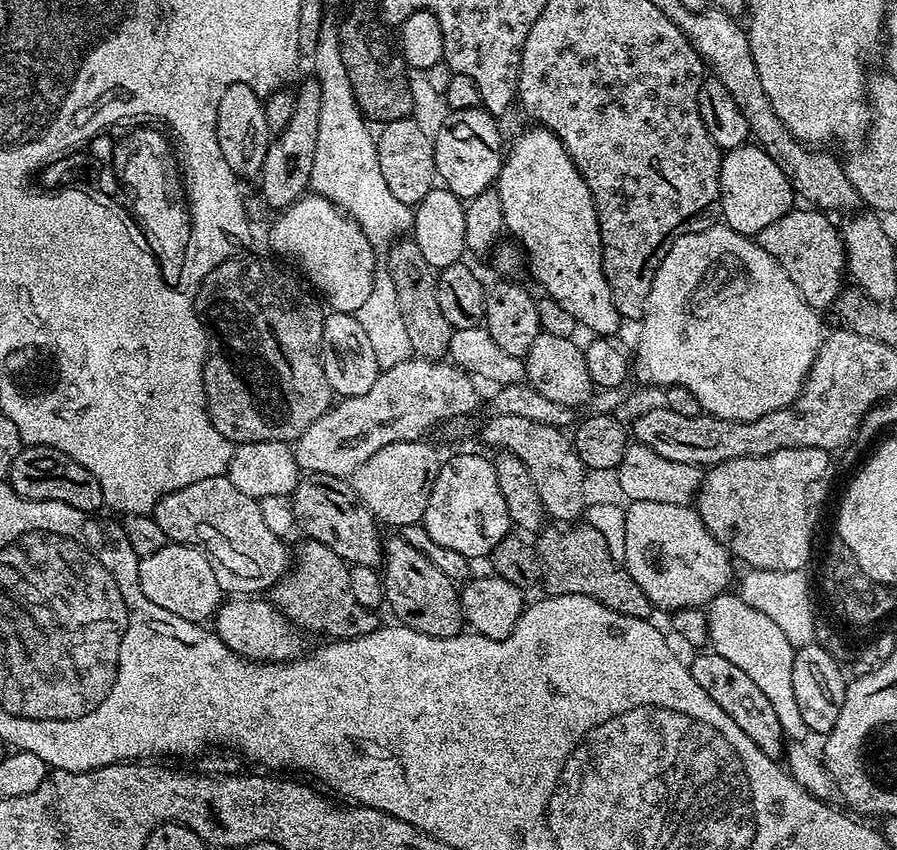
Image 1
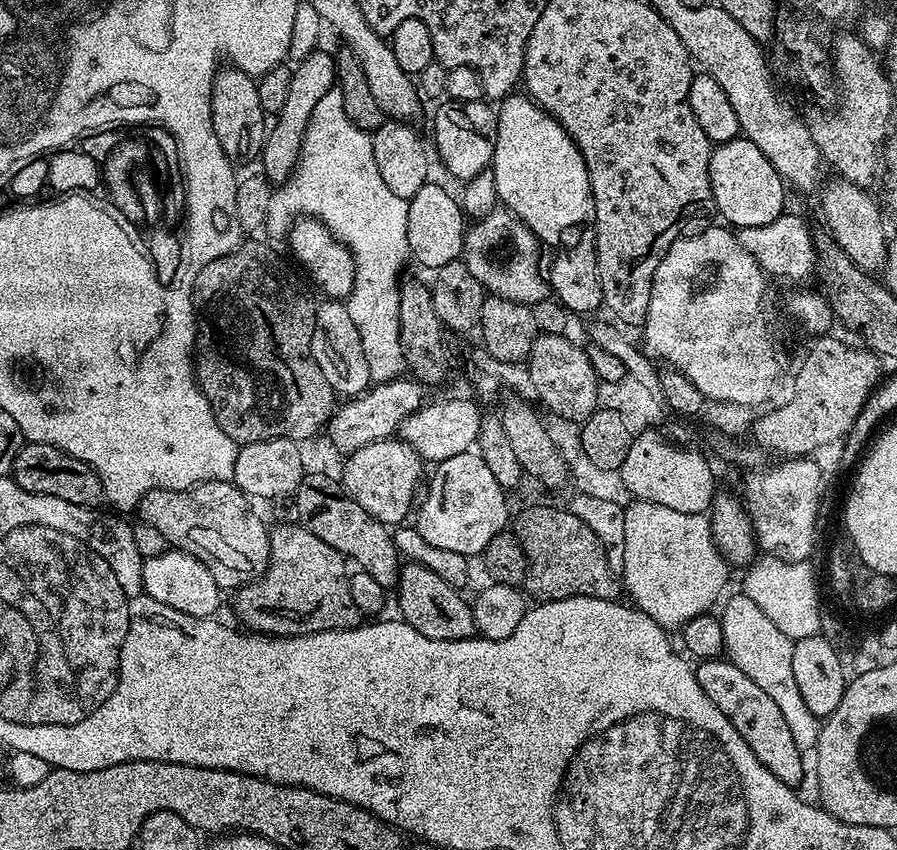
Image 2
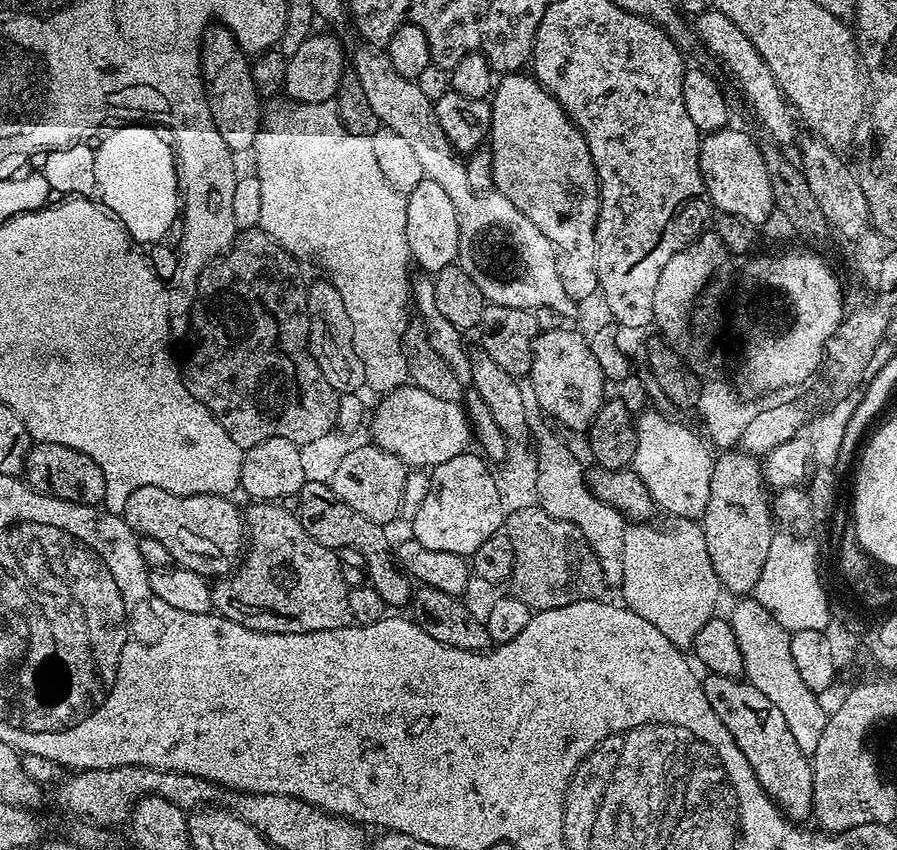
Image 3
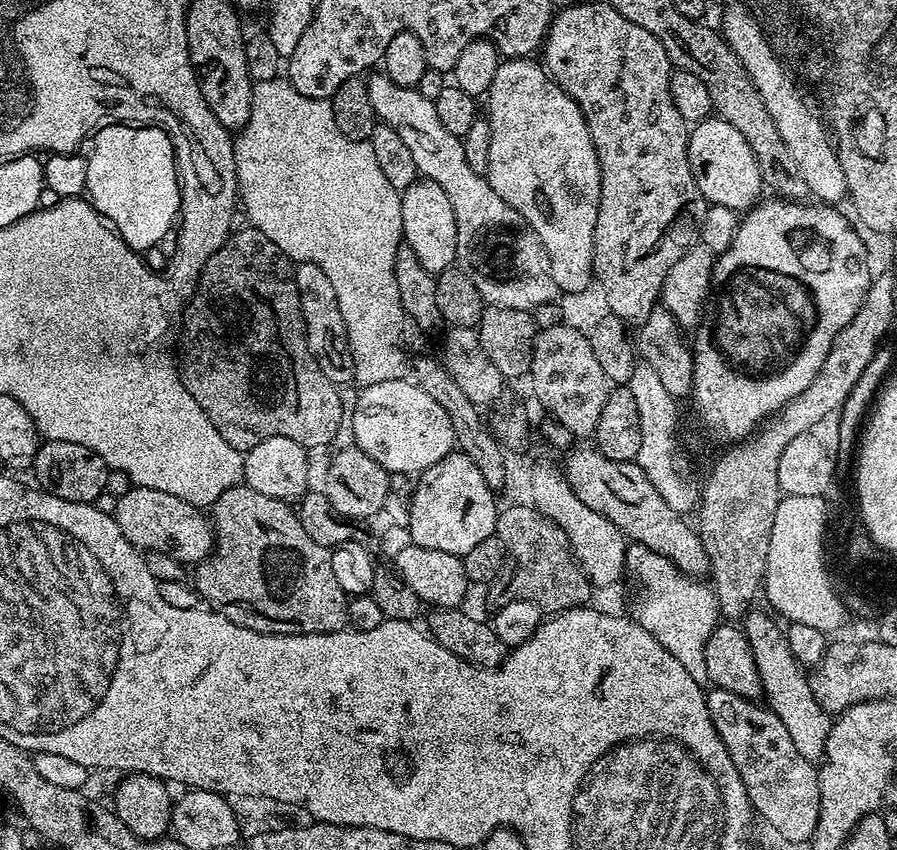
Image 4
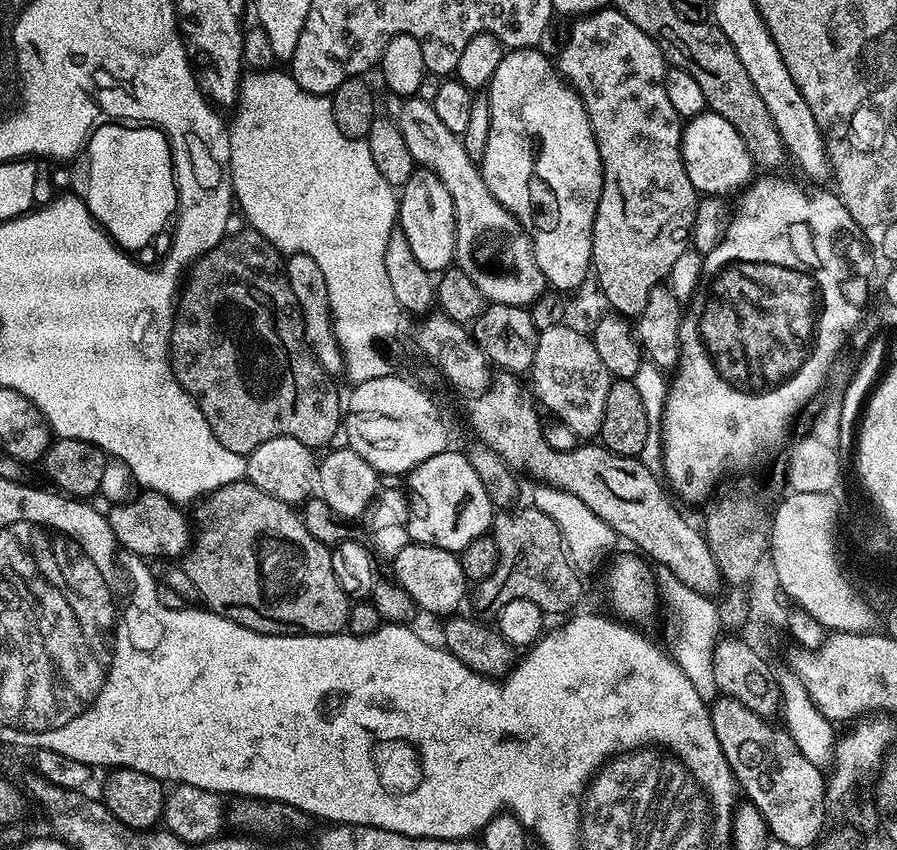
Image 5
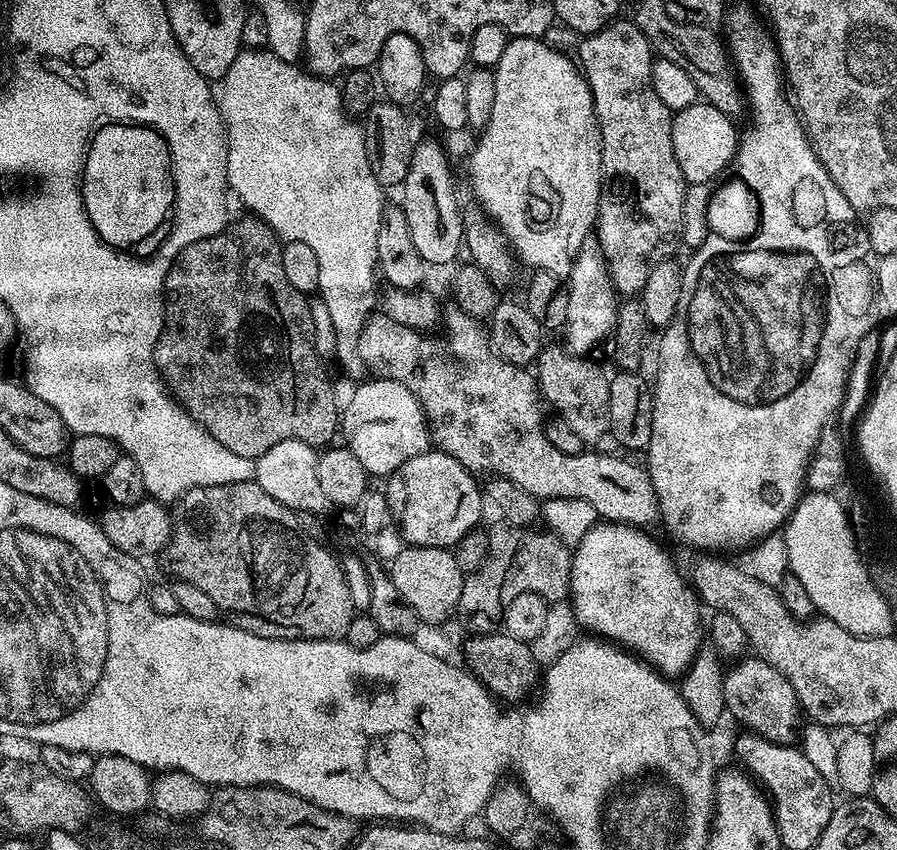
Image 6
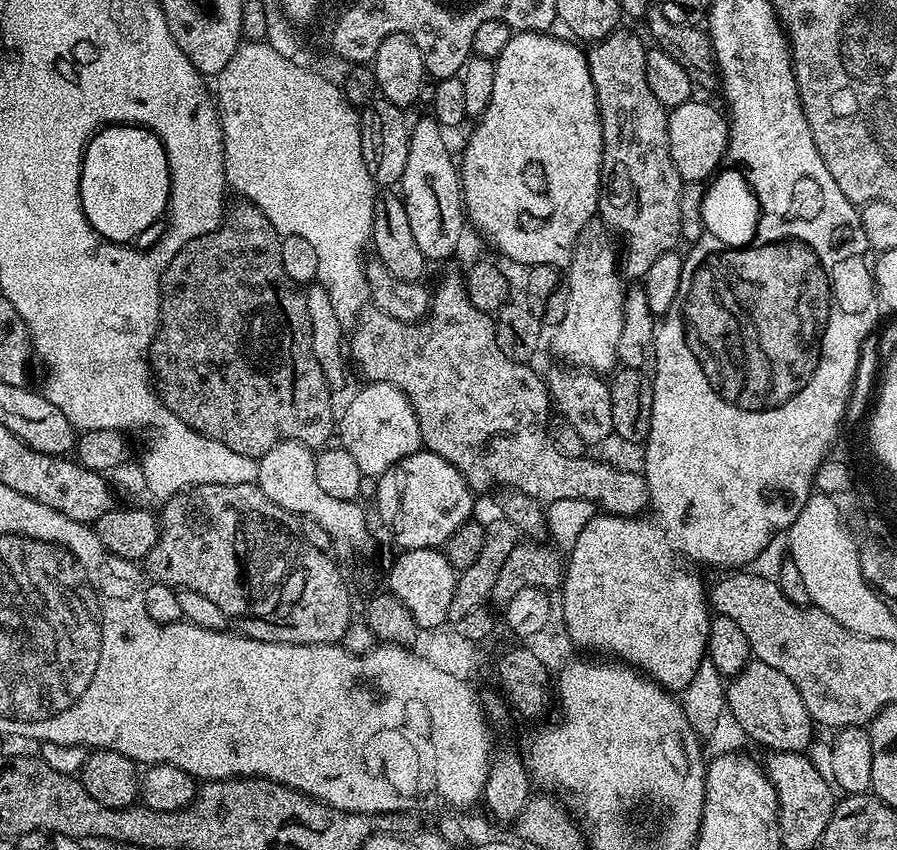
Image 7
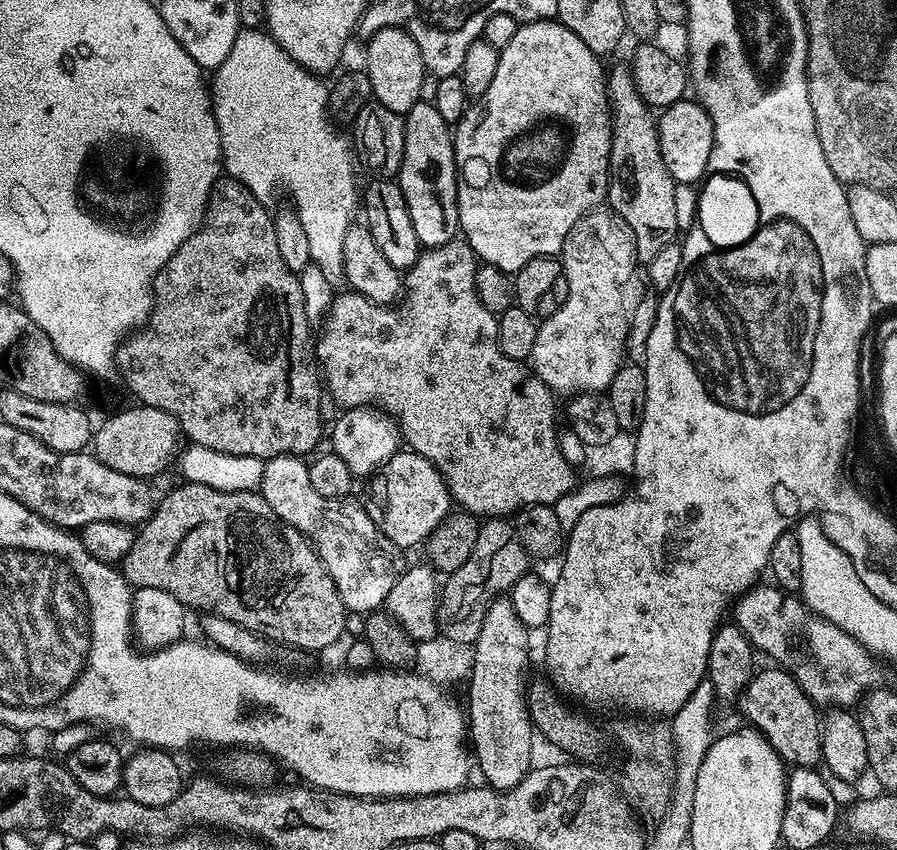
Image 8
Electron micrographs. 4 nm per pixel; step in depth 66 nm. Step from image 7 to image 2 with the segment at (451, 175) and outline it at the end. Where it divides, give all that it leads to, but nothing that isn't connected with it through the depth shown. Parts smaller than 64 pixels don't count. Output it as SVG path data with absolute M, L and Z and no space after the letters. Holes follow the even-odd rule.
M429 182L408 201L408 251L413 261L435 270L446 262L461 259L464 250L466 217L455 195L451 196L440 184Z

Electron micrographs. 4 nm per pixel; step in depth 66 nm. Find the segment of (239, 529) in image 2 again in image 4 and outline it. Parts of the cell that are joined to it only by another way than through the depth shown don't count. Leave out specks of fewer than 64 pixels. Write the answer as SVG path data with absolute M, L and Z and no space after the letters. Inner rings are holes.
M129 487L129 492L124 492L116 500L116 509L114 515L118 522L118 530L126 536L128 541L138 550L145 553L150 551L168 552L170 558L174 558L185 566L195 566L201 560L208 558L208 553L214 547L214 533L207 515L204 516L199 507L182 498L174 498L174 494L162 494L162 490L153 488Z

